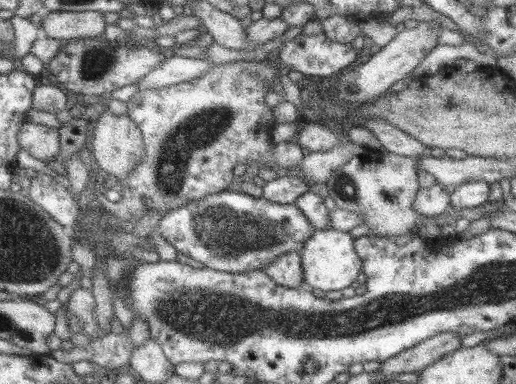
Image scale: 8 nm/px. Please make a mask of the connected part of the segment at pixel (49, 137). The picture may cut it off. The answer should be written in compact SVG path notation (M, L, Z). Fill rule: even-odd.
M25 122L18 135L23 150L38 160L51 161L61 151L57 127Z

